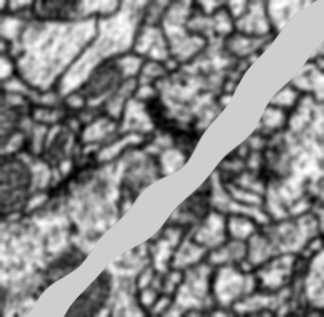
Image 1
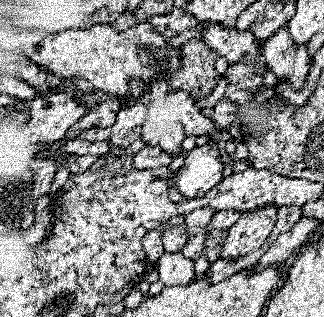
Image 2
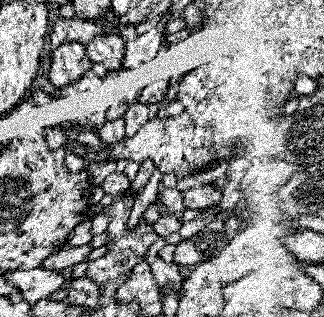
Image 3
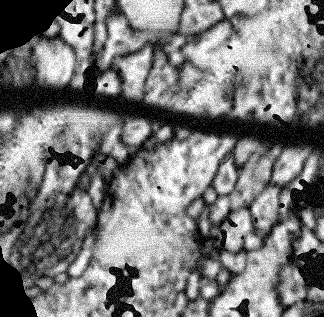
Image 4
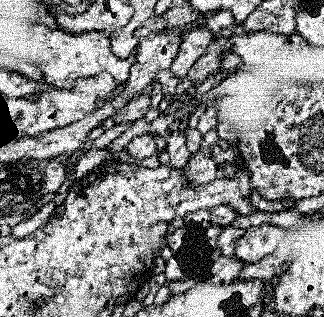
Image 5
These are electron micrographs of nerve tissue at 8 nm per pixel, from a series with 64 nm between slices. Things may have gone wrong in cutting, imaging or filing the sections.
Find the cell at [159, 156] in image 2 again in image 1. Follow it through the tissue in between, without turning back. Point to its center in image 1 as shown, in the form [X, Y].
[99, 129]

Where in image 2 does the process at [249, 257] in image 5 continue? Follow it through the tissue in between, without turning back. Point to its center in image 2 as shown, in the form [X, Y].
[249, 231]

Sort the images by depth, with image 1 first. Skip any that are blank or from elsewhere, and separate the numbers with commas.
1, 3, 4, 5, 2

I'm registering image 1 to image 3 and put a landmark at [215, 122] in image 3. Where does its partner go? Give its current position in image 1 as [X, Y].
[90, 201]

